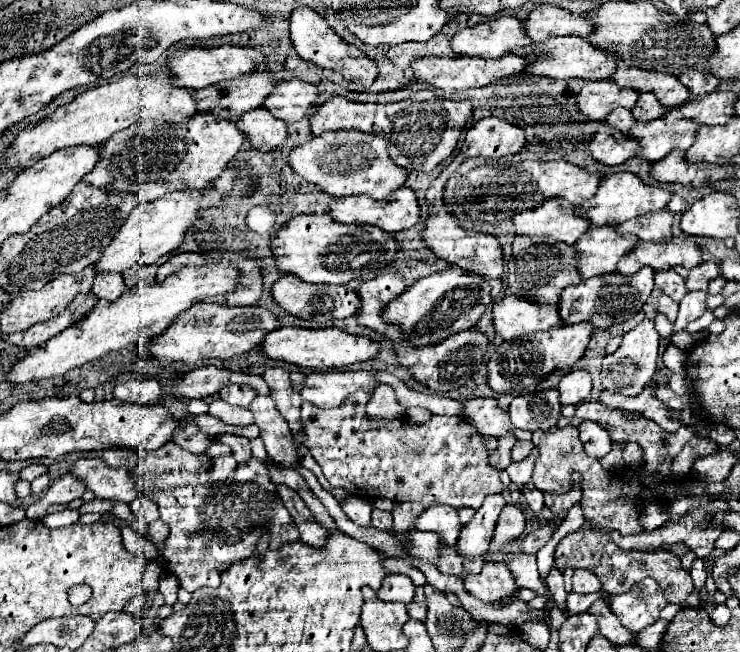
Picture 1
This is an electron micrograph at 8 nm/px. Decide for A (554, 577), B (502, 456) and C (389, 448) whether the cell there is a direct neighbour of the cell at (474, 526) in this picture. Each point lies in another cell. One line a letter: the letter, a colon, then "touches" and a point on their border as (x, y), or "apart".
A: apart
B: apart
C: touches (486, 498)

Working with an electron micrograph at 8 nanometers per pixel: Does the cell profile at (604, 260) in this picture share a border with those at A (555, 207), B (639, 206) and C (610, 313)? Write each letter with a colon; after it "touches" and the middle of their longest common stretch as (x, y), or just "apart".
A: touches (581, 235)
B: touches (603, 226)
C: touches (598, 275)

